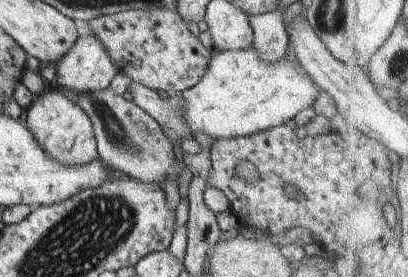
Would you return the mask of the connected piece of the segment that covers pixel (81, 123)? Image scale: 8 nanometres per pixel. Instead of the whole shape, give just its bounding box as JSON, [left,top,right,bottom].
[27,85,98,167]

